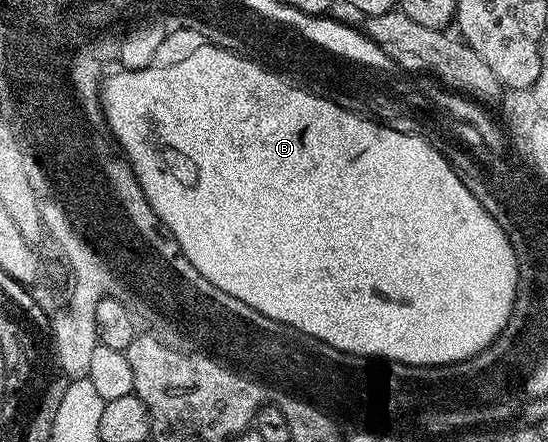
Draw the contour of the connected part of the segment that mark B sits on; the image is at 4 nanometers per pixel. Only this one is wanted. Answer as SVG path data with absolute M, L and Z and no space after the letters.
M228 50L205 51L199 53L190 62L183 61L183 66L179 69L170 69L170 71L162 63L155 63L151 66L153 66L152 69L127 69L124 73L115 74L112 72L103 81L101 100L104 118L115 145L127 158L132 171L135 172L135 178L139 181L145 199L153 207L153 211L159 216L161 223L177 239L181 249L186 252L189 263L193 263L197 267L197 271L203 273L205 279L209 279L213 283L213 287L221 287L227 295L242 299L249 307L253 307L257 311L260 309L269 311L271 317L295 317L295 325L311 325L311 337L324 346L332 345L333 348L340 349L343 353L356 353L359 357L381 357L377 359L382 359L387 363L399 362L405 365L457 364L459 361L465 361L476 356L494 343L495 338L506 327L514 309L515 293L519 287L518 255L515 254L510 239L506 237L505 231L498 225L497 220L493 219L489 211L477 201L474 195L470 193L469 188L463 185L461 179L455 173L454 167L434 148L430 140L411 131L410 133L402 133L399 129L390 129L390 124L380 123L378 120L368 119L366 116L343 109L337 103L330 101L329 98L319 97L290 80L284 79L278 72L268 71L264 66L257 69L248 67L236 52L228 52Z

